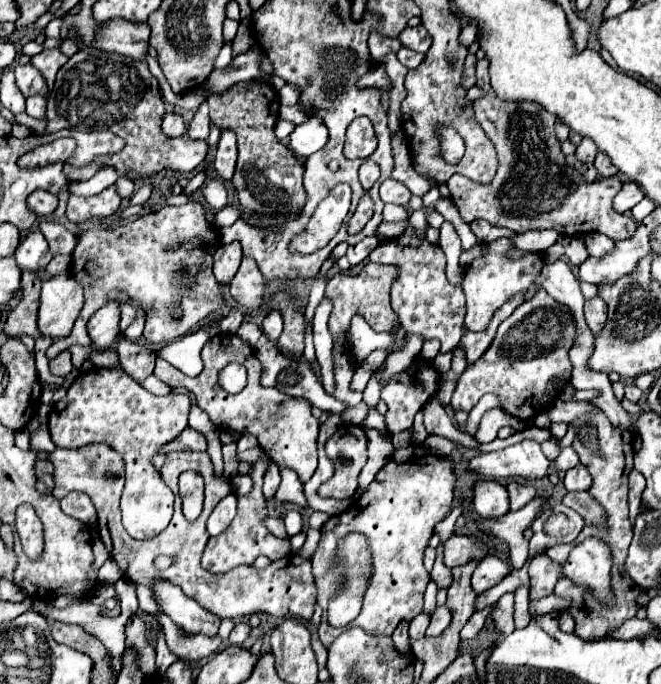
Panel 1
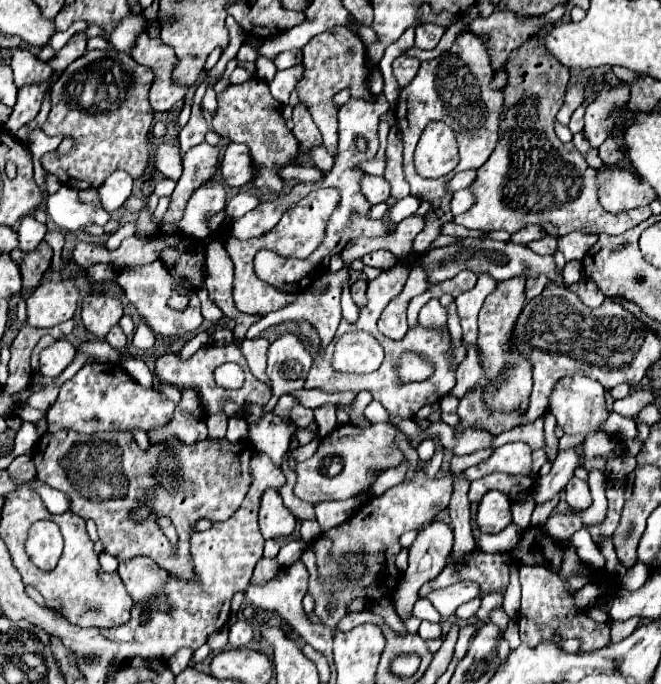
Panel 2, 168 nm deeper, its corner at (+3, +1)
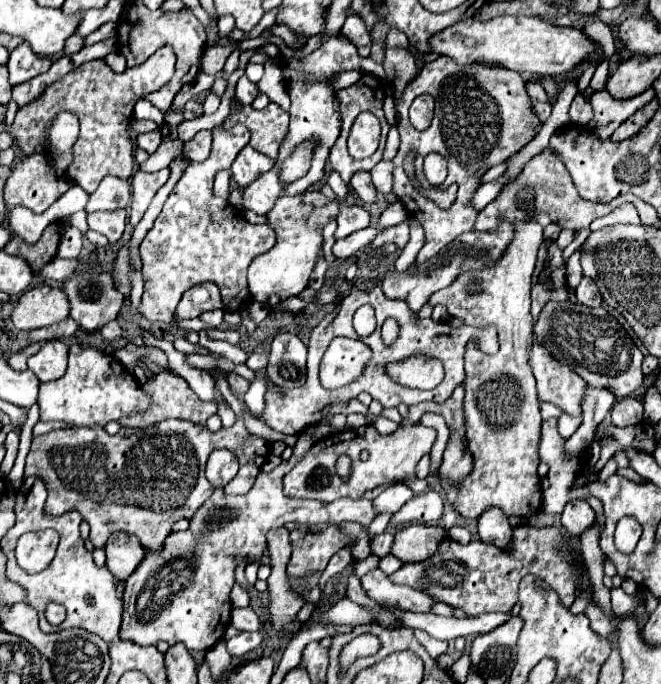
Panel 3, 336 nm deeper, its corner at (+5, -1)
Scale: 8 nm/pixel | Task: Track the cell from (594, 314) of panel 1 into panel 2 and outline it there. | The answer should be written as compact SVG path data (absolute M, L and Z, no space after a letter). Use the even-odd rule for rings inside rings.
M582 278L578 284L576 284L576 294L578 298L590 306L590 308L598 308L602 302L604 302L604 294L596 288L596 284L590 280L590 278Z

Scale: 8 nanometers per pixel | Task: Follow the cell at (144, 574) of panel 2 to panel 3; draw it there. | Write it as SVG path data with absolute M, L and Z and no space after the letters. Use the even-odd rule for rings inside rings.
M116 532L116 536L108 538L106 544L106 568L120 580L126 580L142 562L144 548L136 536L128 536L128 532Z

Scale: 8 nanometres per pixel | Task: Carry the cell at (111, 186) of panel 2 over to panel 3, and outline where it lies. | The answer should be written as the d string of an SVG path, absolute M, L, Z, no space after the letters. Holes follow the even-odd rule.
M108 176L100 182L94 194L90 194L90 200L86 204L86 212L98 212L98 210L118 210L126 208L130 202L130 186L126 180Z

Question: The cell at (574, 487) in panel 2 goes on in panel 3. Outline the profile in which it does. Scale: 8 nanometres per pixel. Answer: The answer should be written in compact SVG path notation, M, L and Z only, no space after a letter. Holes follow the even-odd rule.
M584 500L568 502L562 512L562 526L570 538L580 538L594 524L594 510Z

